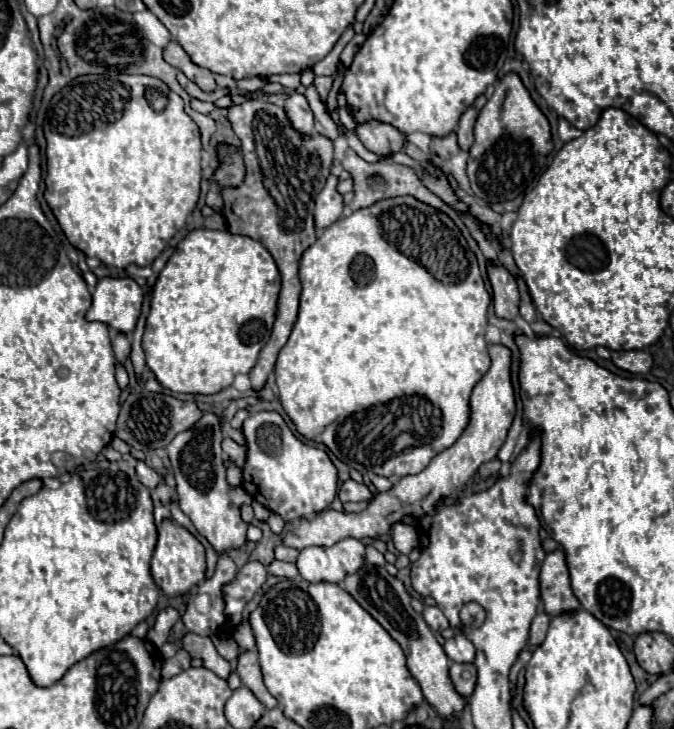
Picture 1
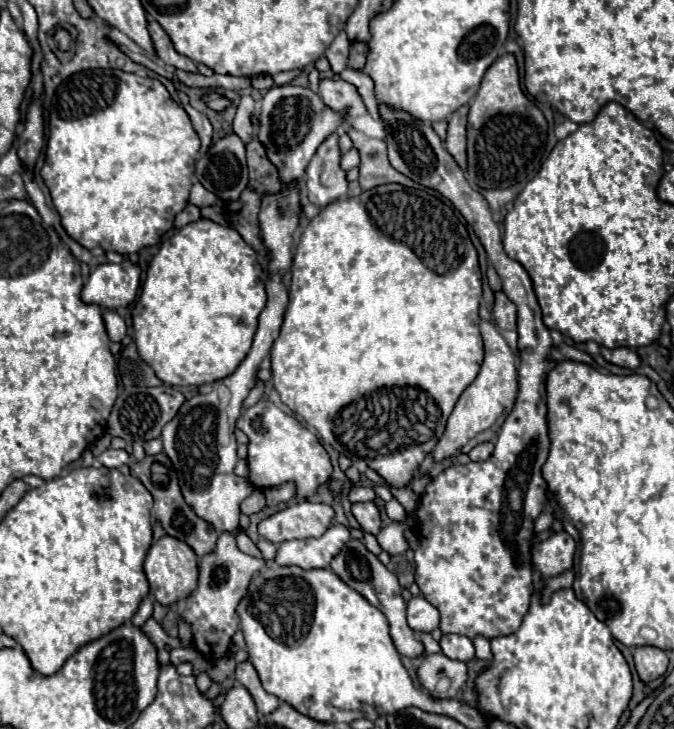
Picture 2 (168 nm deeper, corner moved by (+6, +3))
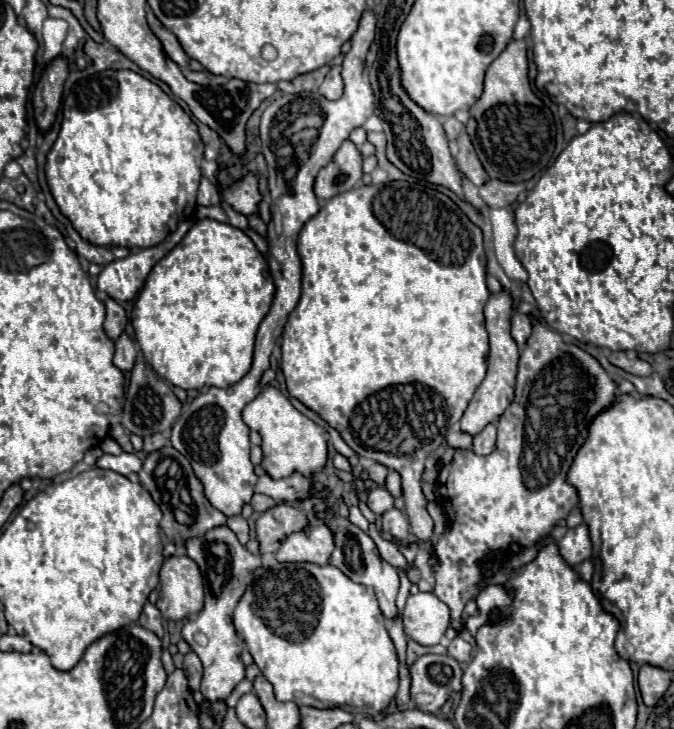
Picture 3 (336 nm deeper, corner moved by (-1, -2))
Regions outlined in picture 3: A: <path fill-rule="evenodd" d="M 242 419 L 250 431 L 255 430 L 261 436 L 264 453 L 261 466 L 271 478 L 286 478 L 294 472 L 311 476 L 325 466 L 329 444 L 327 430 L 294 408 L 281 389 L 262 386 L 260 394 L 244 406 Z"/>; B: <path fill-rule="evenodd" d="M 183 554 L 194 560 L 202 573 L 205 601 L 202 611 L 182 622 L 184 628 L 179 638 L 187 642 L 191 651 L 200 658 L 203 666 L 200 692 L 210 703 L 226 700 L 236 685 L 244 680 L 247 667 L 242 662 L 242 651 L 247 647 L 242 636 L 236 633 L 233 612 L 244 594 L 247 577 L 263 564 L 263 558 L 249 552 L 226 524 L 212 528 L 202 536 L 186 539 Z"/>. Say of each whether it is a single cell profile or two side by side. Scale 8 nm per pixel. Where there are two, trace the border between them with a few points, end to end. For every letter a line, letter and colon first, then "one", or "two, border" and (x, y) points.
A: one
B: one

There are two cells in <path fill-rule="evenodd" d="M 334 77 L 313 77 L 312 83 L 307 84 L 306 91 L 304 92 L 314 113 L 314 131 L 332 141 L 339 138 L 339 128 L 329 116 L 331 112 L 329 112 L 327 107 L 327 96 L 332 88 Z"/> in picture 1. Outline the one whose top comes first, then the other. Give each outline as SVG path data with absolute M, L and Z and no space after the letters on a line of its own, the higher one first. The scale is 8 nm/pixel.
M319 76L319 77L313 77L312 78L312 84L315 85L315 88L317 89L317 92L319 93L321 103L324 106L325 113L328 115L331 114L329 112L329 108L327 107L327 96L330 93L330 89L332 88L333 80L335 76L332 77L325 77L325 76Z
M312 83L307 84L306 91L304 92L307 101L310 102L310 107L314 113L314 131L317 131L321 136L329 138L329 140L336 140L339 138L339 128L333 122L332 118L325 113L324 106L321 103L319 93Z

